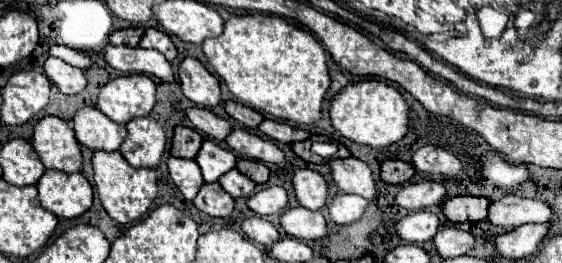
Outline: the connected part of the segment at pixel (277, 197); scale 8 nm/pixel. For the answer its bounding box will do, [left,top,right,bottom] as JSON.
[247,186,289,216]

